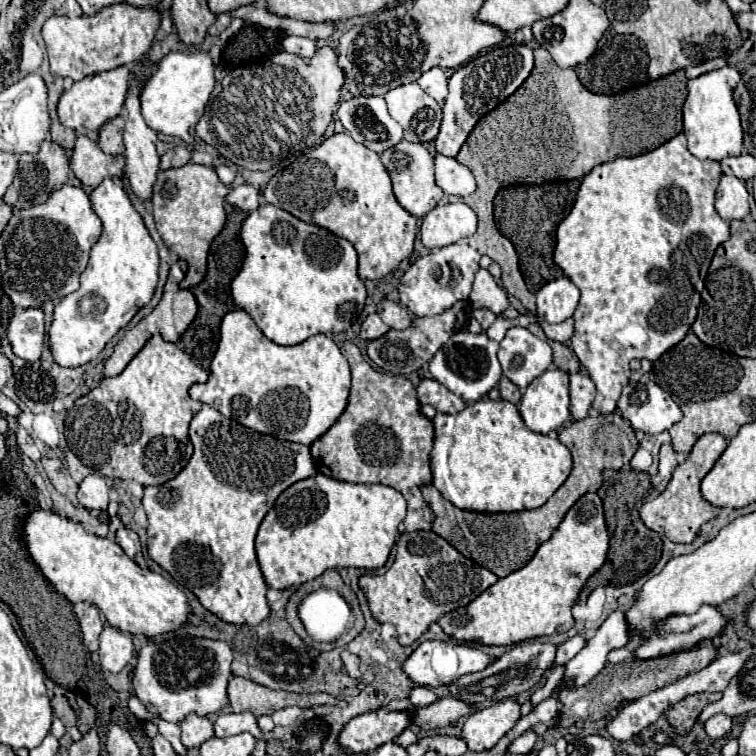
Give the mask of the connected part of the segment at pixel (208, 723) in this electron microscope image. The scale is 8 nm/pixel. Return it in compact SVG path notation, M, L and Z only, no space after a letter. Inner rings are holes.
M189 714L183 722L181 722L181 740L183 744L191 750L195 746L201 746L203 742L207 742L209 738L215 736L213 730L213 720L205 718L205 716L197 716L197 714Z

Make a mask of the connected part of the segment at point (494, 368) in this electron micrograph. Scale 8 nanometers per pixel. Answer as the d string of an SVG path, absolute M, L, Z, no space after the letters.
M455 332L447 344L443 344L437 354L429 362L429 372L437 382L447 386L453 394L463 398L465 402L475 402L483 398L493 386L497 386L501 378L501 366L497 360L499 342L491 340L485 332L471 334L471 332Z

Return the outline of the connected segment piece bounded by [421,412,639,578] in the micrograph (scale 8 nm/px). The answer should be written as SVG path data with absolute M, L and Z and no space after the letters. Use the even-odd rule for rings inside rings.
M619 412L599 414L595 418L587 416L583 420L569 422L559 430L559 442L565 444L569 448L569 452L573 454L573 470L571 470L569 478L563 482L563 486L541 508L510 513L466 511L463 514L463 510L449 504L449 501L439 494L439 490L433 484L427 484L421 488L421 492L423 492L425 502L437 516L433 520L433 532L443 536L463 556L467 556L467 558L471 556L479 566L491 570L499 578L505 578L511 572L525 566L533 558L539 544L543 544L545 540L551 538L553 530L561 524L567 510L583 494L597 492L601 488L603 470L607 466L619 470L621 466L629 464L629 460L633 458L633 454L637 452L637 446L639 446L631 424L623 416L619 416ZM521 520L523 520L523 530L521 530Z

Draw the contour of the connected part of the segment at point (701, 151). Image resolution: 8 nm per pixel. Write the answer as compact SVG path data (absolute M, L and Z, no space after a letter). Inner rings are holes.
M723 66L689 80L687 100L683 104L683 134L689 142L689 152L699 160L723 160L727 156L739 156L743 150L743 128L739 112L733 100L733 90L739 84L741 74L735 66Z

